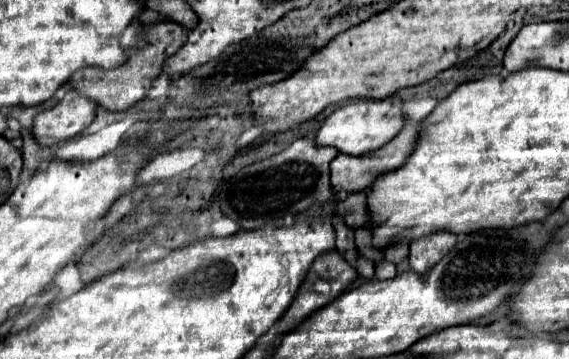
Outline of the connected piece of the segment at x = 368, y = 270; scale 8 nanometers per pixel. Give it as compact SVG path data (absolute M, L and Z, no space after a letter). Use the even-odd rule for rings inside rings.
M359 254L357 259L357 272L365 279L373 279L375 276L375 267L369 260Z

